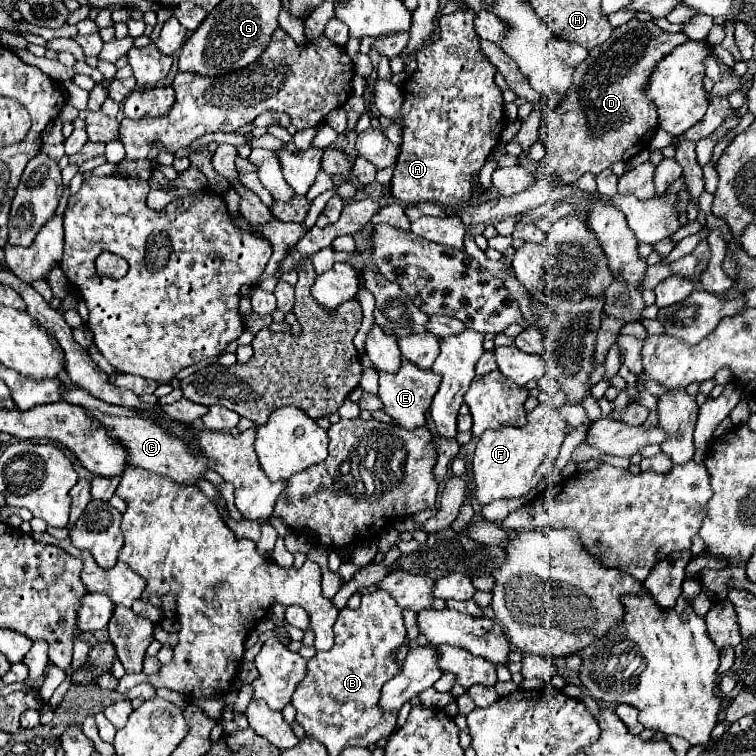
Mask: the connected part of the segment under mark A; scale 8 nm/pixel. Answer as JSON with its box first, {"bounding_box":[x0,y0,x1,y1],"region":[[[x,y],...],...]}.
{"bounding_box":[391,11,507,207],"region":[[[471,11],[442,15],[439,39],[415,53],[417,71],[403,85],[403,143],[391,195],[405,205],[431,201],[461,207],[467,203],[473,195],[471,179],[485,165],[507,123],[501,89],[493,81],[497,69],[479,51],[473,19]]]}

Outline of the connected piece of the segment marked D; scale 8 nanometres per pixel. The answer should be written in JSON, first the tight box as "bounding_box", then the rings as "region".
{"bounding_box":[545,21,689,183],"region":[[[629,21],[613,31],[607,43],[589,51],[589,57],[577,65],[573,85],[559,107],[549,111],[549,147],[545,161],[549,159],[549,173],[559,177],[563,183],[575,183],[583,173],[597,175],[617,161],[629,161],[639,151],[649,147],[651,137],[657,131],[657,109],[647,97],[647,81],[655,71],[655,65],[667,57],[677,45],[689,41],[685,33],[667,33],[651,21]]]}

